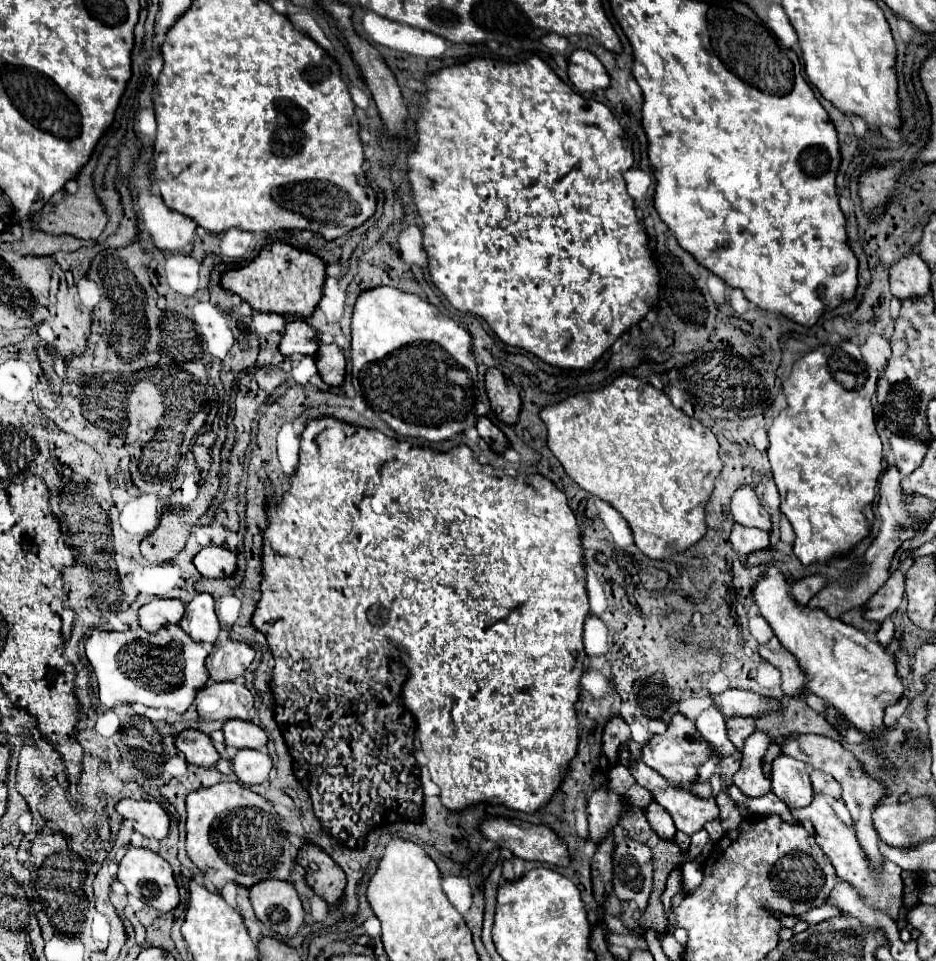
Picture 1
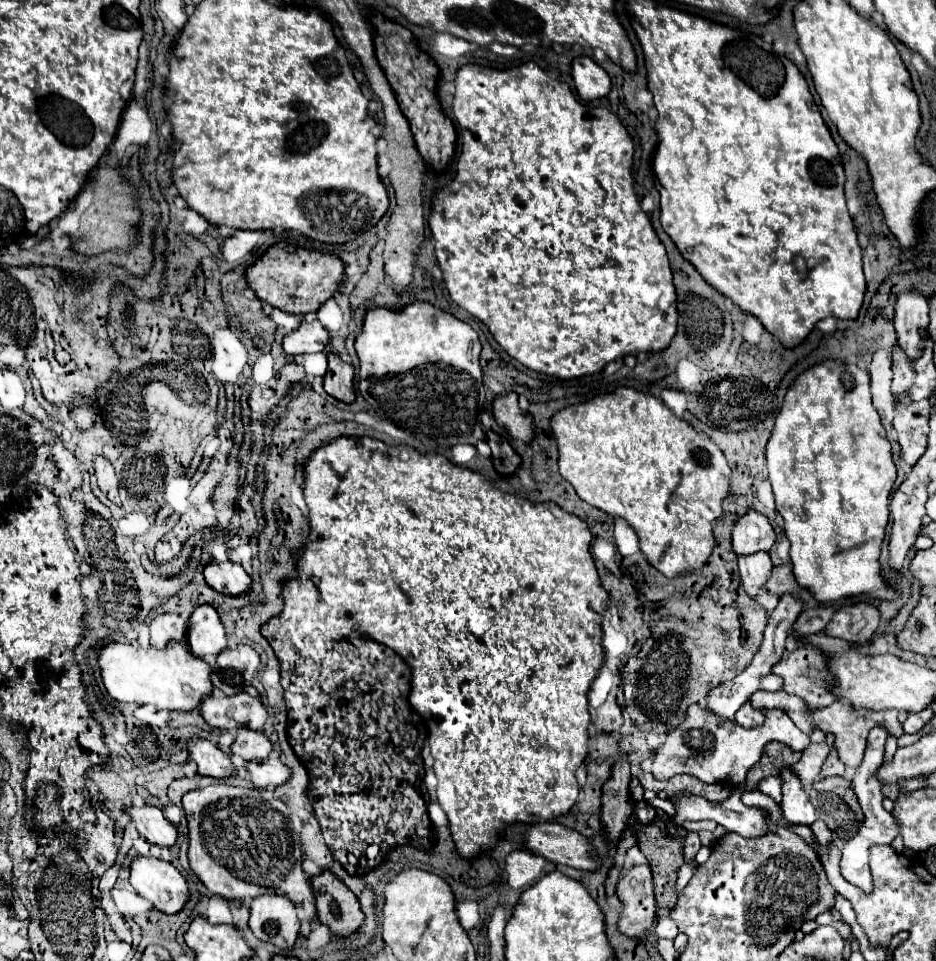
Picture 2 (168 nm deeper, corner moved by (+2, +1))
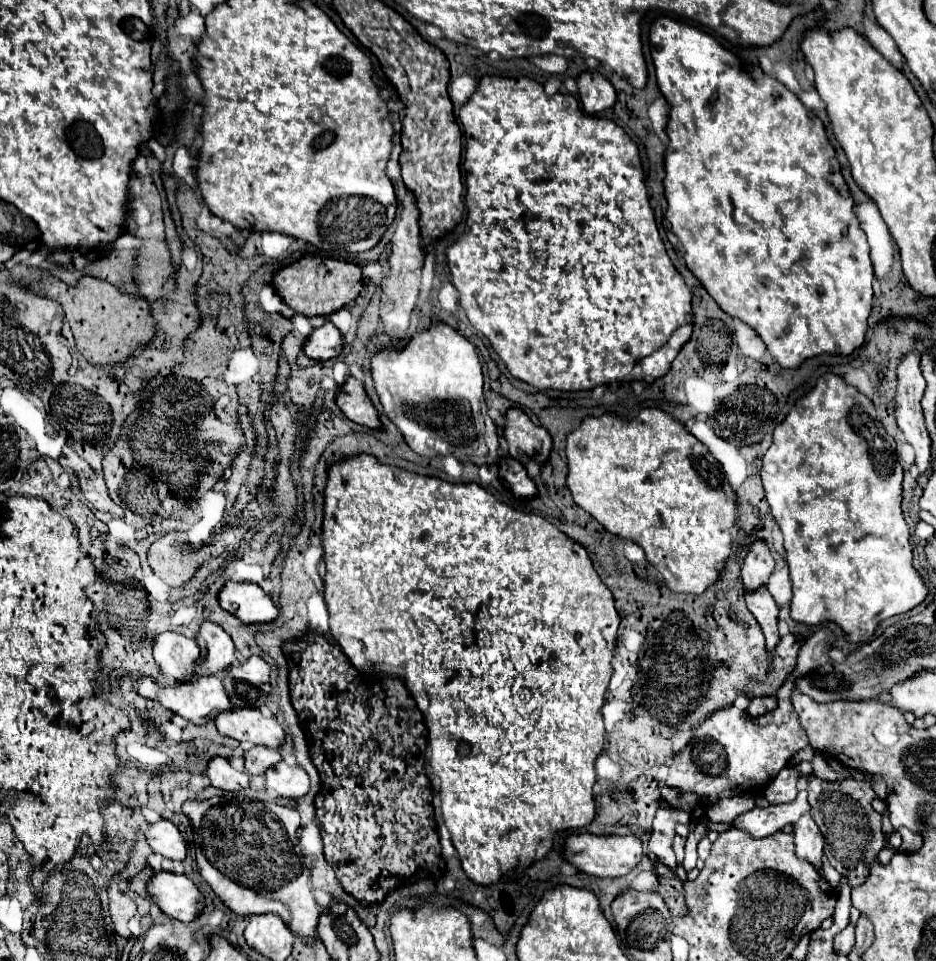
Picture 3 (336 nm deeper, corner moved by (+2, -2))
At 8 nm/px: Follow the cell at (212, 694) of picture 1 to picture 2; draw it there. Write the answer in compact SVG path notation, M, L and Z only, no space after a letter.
M239 692L233 696L211 694L205 696L199 704L199 712L209 726L237 730L237 728L253 728L261 730L267 720L267 710L257 696L249 692Z

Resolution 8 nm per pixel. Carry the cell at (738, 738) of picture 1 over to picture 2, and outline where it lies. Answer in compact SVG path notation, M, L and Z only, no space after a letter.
M745 702L739 712L735 714L735 722L739 722L739 726L743 728L755 728L759 724L763 724L763 712L755 712L755 708L751 708L749 702Z

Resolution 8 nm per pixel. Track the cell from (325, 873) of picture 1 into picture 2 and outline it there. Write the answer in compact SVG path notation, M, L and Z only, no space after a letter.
M329 870L311 878L317 918L331 928L337 936L355 932L363 922L363 912L355 894Z

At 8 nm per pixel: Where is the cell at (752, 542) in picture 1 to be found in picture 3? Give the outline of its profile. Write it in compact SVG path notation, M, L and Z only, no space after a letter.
M759 587L757 591L749 591L745 595L745 601L747 601L747 609L753 613L753 617L757 619L757 623L763 629L767 651L773 651L775 645L779 643L779 631L777 631L779 607L777 607L777 603L773 601L767 587Z

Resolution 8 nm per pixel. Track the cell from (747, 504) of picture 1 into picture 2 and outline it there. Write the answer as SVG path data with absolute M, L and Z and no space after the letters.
M749 508L747 514L735 522L731 538L737 554L753 554L759 550L769 552L775 542L775 530L765 514Z

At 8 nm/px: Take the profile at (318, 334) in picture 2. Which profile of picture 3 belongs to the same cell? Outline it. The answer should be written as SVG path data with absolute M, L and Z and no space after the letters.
M325 323L323 327L319 327L311 333L303 351L307 357L311 357L315 361L327 361L327 359L339 357L343 347L345 347L345 341L343 341L343 335L339 333L339 329L333 323Z

